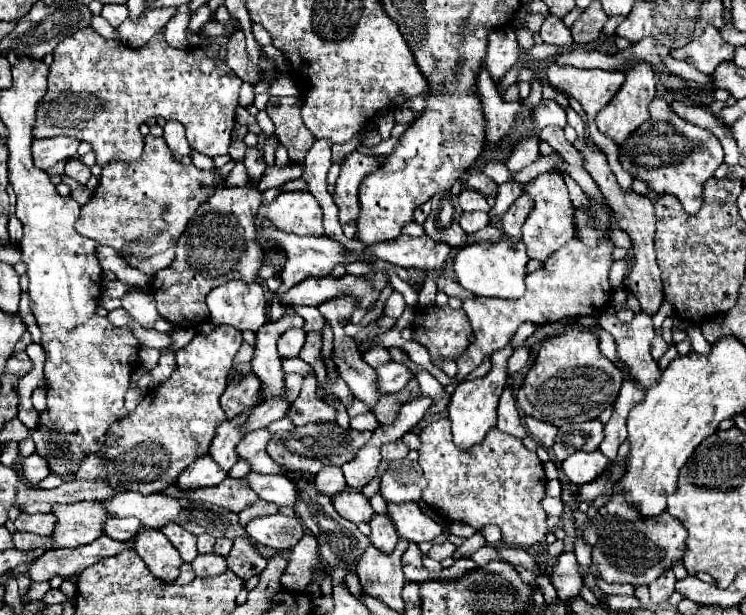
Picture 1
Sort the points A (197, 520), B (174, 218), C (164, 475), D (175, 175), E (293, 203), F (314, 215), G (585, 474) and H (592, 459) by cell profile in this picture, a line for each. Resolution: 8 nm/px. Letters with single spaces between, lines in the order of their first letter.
A
B D
C
E F
G H

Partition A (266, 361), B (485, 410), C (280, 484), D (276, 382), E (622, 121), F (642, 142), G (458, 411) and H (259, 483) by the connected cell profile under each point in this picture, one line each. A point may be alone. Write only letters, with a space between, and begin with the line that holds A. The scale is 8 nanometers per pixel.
A D
B G
C H
E
F

